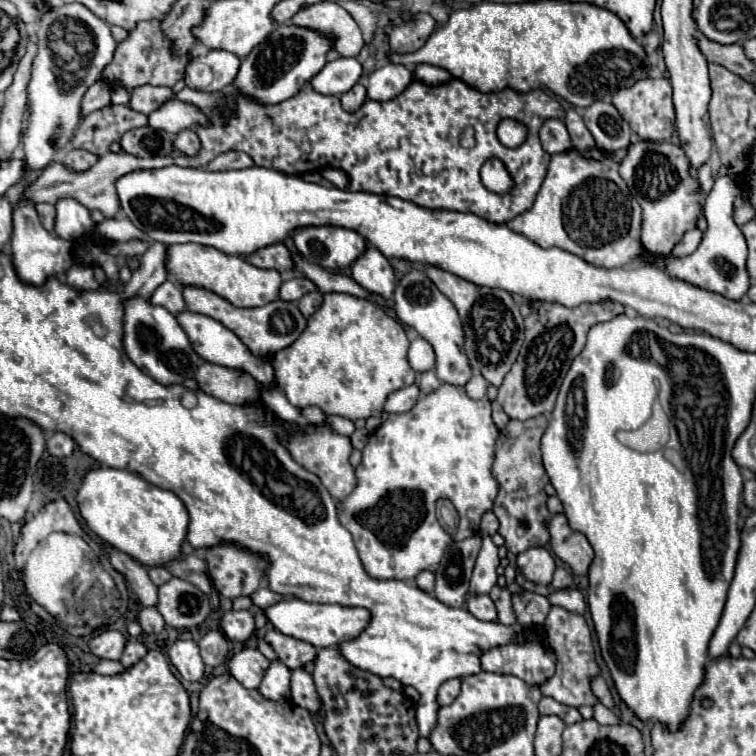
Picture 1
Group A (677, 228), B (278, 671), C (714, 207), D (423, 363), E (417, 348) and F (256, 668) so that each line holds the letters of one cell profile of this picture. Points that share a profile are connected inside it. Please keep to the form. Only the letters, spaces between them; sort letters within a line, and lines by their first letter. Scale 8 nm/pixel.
A
B
C
D E
F

